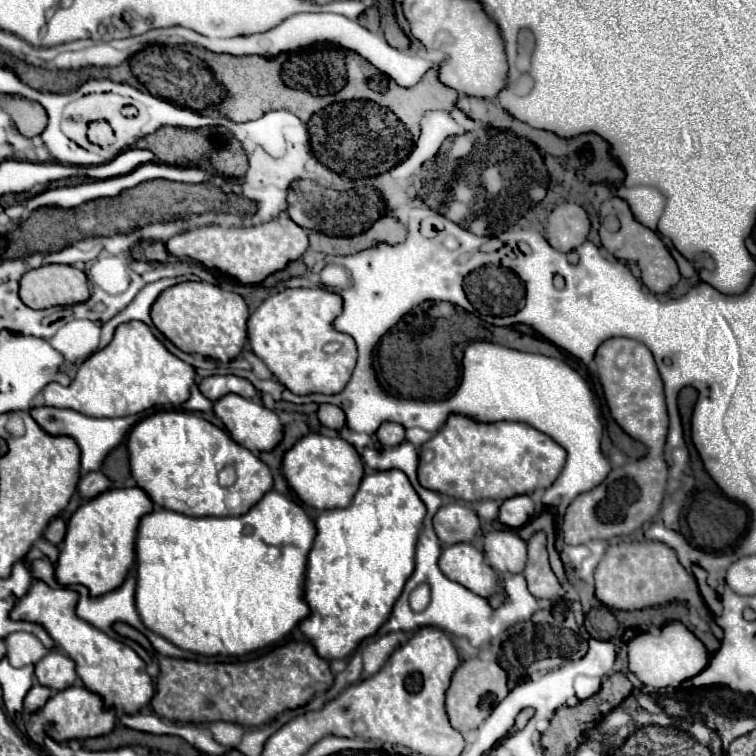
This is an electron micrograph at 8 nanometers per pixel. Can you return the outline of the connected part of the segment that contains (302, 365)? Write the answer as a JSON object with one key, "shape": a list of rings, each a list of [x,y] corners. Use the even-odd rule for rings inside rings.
{"shape":[[[320,287],[312,289],[284,289],[278,293],[272,293],[248,319],[248,339],[252,351],[266,363],[266,367],[274,373],[274,377],[288,387],[296,395],[308,395],[308,393],[324,393],[334,395],[340,393],[346,383],[350,381],[350,375],[356,367],[356,343],[350,335],[340,333],[334,329],[334,319],[342,313],[342,297],[334,291],[326,291]],[[330,341],[340,341],[342,349],[334,355],[328,355],[322,351],[322,347]]]}

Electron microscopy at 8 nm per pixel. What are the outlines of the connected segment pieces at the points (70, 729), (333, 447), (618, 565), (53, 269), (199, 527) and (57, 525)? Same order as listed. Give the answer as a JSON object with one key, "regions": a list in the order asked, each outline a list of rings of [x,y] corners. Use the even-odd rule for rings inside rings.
{"regions":[[[[72,685],[64,691],[58,691],[46,705],[44,709],[40,709],[38,713],[34,713],[28,721],[28,735],[40,735],[46,733],[56,741],[64,741],[64,739],[80,739],[80,737],[100,737],[100,735],[108,735],[114,729],[114,721],[116,721],[116,709],[114,707],[106,707],[102,697],[88,691],[82,685]]],[[[318,433],[304,435],[298,439],[282,459],[284,477],[294,491],[294,495],[308,507],[314,509],[334,509],[348,507],[358,483],[364,477],[364,465],[356,449],[342,437],[326,437]]],[[[660,541],[612,545],[596,569],[596,597],[608,607],[624,611],[660,605],[670,599],[682,599],[692,609],[706,609],[696,579],[680,565],[676,551]]],[[[42,265],[20,279],[20,299],[30,309],[74,305],[90,297],[86,273],[72,265]]],[[[268,491],[240,517],[188,517],[156,509],[142,517],[136,539],[136,607],[140,619],[176,647],[200,655],[244,655],[272,645],[310,613],[302,597],[306,555],[312,541],[314,523],[306,511],[278,491]]],[[[56,517],[54,521],[50,521],[44,537],[46,537],[52,545],[60,545],[62,539],[66,537],[66,523],[64,523],[60,517]]]]}

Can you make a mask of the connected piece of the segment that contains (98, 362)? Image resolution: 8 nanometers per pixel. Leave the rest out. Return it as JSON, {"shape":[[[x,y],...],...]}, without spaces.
{"shape":[[[130,321],[116,327],[114,339],[94,355],[90,355],[80,367],[76,377],[68,387],[62,387],[58,383],[48,383],[44,387],[44,401],[52,407],[66,407],[74,409],[78,413],[90,415],[90,417],[126,417],[136,415],[140,411],[146,411],[156,405],[182,405],[190,397],[190,387],[194,385],[196,371],[192,365],[184,363],[176,355],[172,355],[162,341],[158,341],[150,327],[142,321]]]}

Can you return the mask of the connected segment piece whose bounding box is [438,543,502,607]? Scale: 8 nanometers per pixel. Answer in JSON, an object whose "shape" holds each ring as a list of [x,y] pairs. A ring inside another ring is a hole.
{"shape":[[[456,543],[444,547],[438,565],[448,579],[468,587],[482,597],[488,597],[492,607],[500,605],[502,589],[498,585],[498,577],[486,563],[484,553],[472,543]]]}

